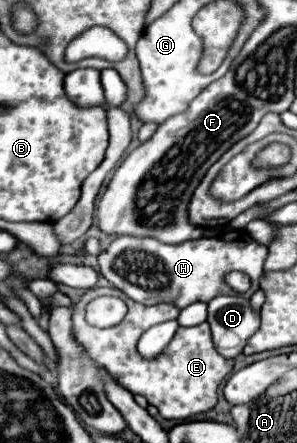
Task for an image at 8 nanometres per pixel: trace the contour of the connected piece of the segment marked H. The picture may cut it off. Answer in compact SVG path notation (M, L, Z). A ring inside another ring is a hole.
M242 230L226 232L220 238L184 242L182 246L166 246L162 242L154 242L154 238L116 238L98 256L98 262L100 274L128 298L146 306L152 306L154 302L172 302L178 308L186 308L192 302L210 302L218 294L232 294L222 278L234 268L248 274L252 280L250 292L256 290L260 286L266 254L268 248L258 244L246 230Z

